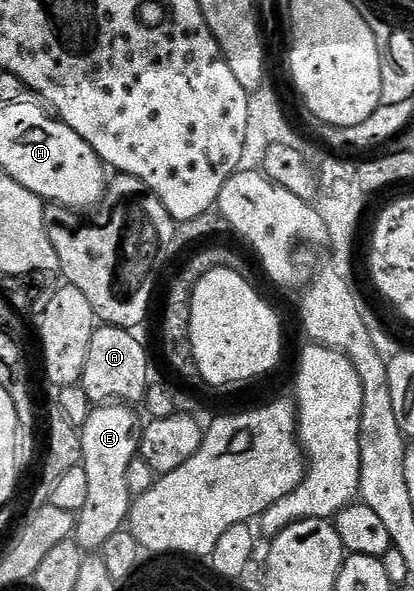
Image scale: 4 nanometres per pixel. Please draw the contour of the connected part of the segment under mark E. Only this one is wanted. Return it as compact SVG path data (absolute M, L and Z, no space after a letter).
M101 404L90 409L87 420L80 427L81 465L87 473L87 499L78 511L74 525L74 539L77 546L86 553L100 551L111 535L121 530L128 521L133 495L127 488L127 464L137 457L141 445L142 419L139 420L134 407L127 404Z

